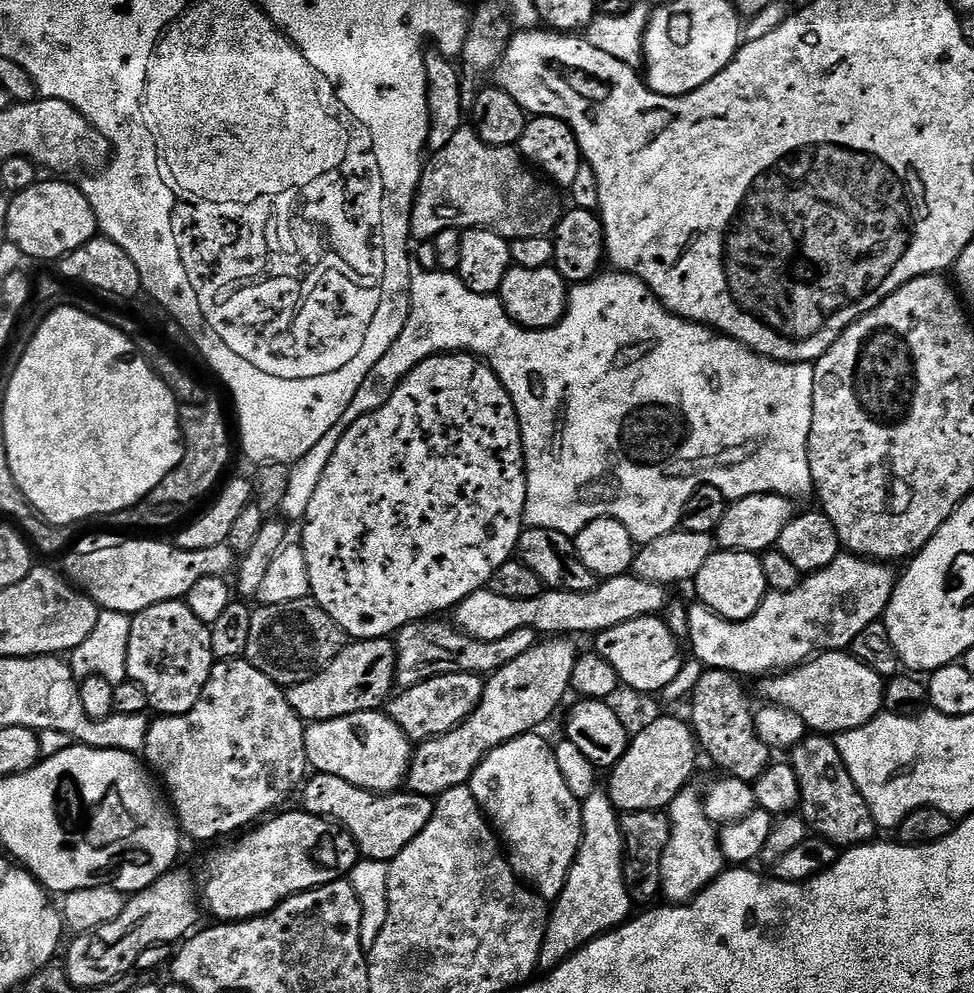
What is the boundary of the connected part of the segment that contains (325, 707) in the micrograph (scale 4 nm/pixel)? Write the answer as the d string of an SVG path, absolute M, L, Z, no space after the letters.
M391 639L357 640L341 648L339 654L306 682L291 685L286 695L290 706L305 722L342 718L355 712L375 712L393 695L392 683L397 683L397 654L396 645Z

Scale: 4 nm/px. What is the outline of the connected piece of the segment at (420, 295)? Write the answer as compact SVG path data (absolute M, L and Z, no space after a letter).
M608 270L597 275L586 284L574 284L568 290L568 308L564 316L553 328L529 330L521 328L508 317L504 303L499 295L480 296L471 292L460 281L456 272L412 272L412 305L408 307L408 321L398 334L398 338L382 354L379 362L370 369L362 386L358 386L358 394L348 401L347 415L355 418L388 401L393 390L412 369L417 368L424 360L441 354L471 354L490 365L502 386L508 391L509 398L514 402L516 417L520 423L520 441L524 447L524 473L526 474L526 502L524 503L524 524L530 528L554 530L566 537L575 537L592 520L617 520L630 530L633 541L643 546L656 538L662 538L668 532L681 527L684 510L688 506L688 498L693 491L701 486L724 490L732 488L732 496L753 496L754 494L783 493L784 488L812 488L812 475L808 461L808 439L812 425L814 410L814 367L808 362L785 362L769 360L767 356L759 356L751 348L732 340L703 324L694 324L680 316L669 312L652 291L637 276L626 272Z

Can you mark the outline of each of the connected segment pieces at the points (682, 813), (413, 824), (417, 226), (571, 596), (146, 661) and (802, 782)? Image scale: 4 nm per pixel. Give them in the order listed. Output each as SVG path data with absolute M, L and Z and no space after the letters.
M692 790L682 791L666 811L672 829L660 863L660 891L663 899L675 906L689 903L701 890L713 884L725 871L726 861L720 849L717 825L705 814L704 801L699 795L696 797Z
M325 772L309 775L299 789L299 796L299 807L303 811L333 821L350 833L363 859L385 862L391 862L410 842L414 842L414 838L418 838L418 834L422 834L422 830L430 822L434 807L429 797L420 796L416 792L367 792L346 782L346 778L334 778L334 774Z
M462 126L453 134L450 142L446 143L445 148L435 153L431 159L433 160L429 164L427 161L426 167L421 171L420 189L416 192L416 202L412 206L411 232L417 241L431 241L442 230L450 228L484 228L498 234L503 240L513 242L547 237L560 221L562 207L560 208L560 200L556 197L557 189L541 179L515 147L489 146L478 138L471 127Z
M636 575L613 576L597 583L590 592L541 591L533 600L511 600L491 590L470 593L454 609L455 627L471 640L504 640L511 632L533 628L540 634L572 634L568 632L604 632L624 622L643 616L655 616L666 608L665 589L659 583L642 580Z
M183 599L167 600L150 606L131 617L131 622L130 642L126 654L128 680L144 691L148 699L148 707L153 713L156 711L160 716L181 716L194 710L200 695L204 692L204 687L208 684L208 679L212 677L214 657L211 627L203 624Z
M808 734L791 749L790 765L798 780L800 791L799 815L819 839L847 850L857 844L867 844L878 829L866 798L854 786L854 778L838 754L838 746L828 734Z

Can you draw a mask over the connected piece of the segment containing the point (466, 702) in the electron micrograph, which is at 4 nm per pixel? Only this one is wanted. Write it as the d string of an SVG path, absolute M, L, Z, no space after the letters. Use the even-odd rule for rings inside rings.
M453 671L413 683L387 701L386 715L413 742L433 740L454 730L475 710L484 693L485 679L470 672ZM413 687L413 688L412 688ZM400 692L400 693L399 693Z

